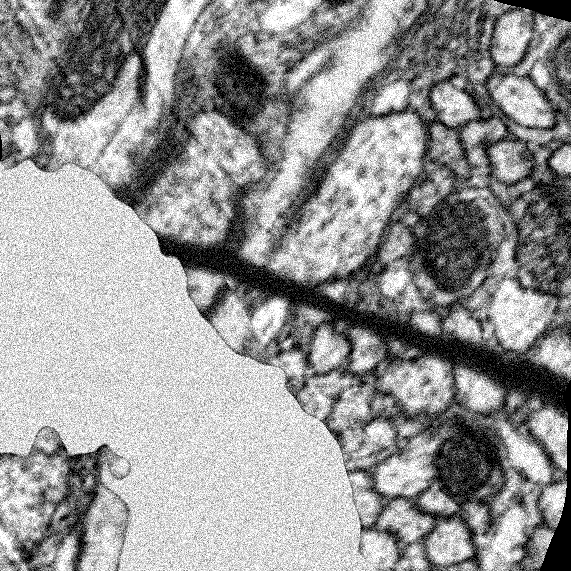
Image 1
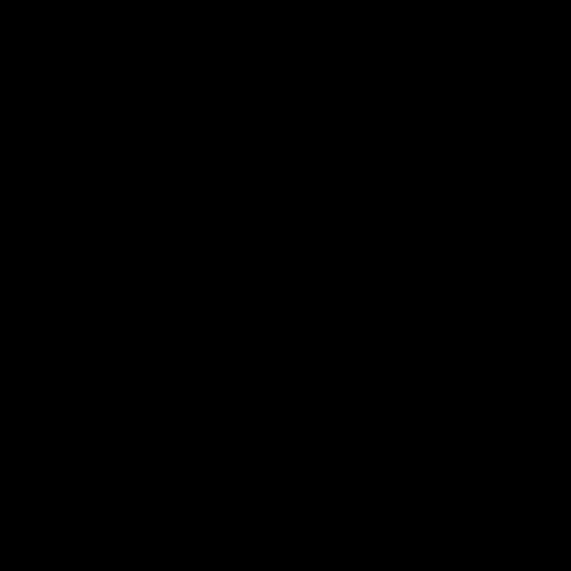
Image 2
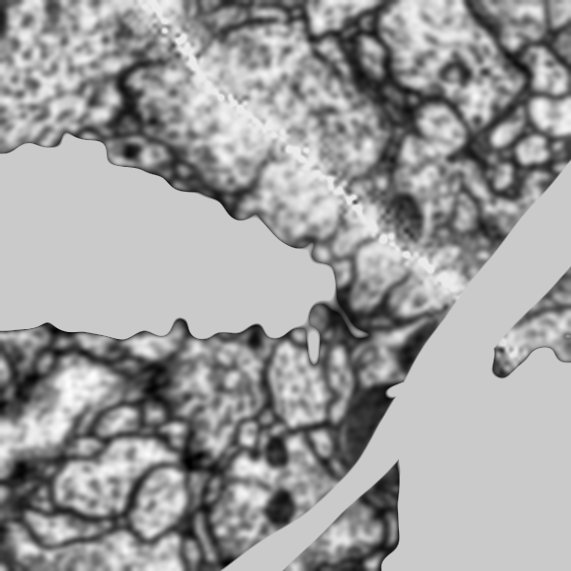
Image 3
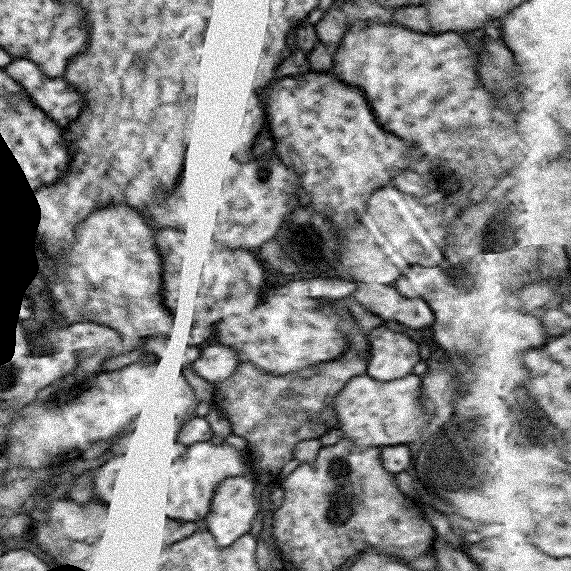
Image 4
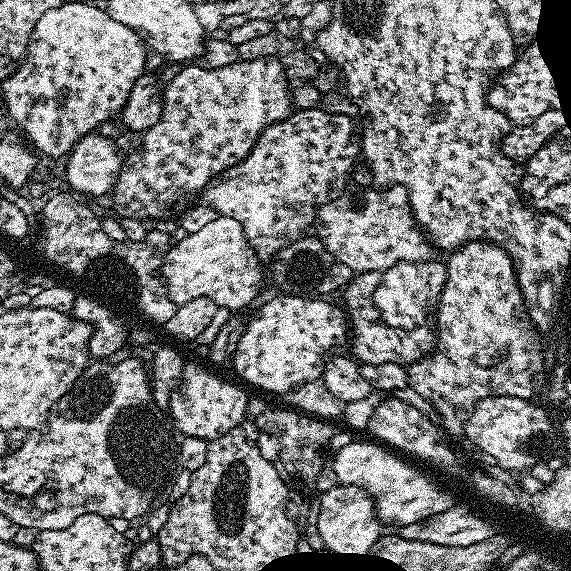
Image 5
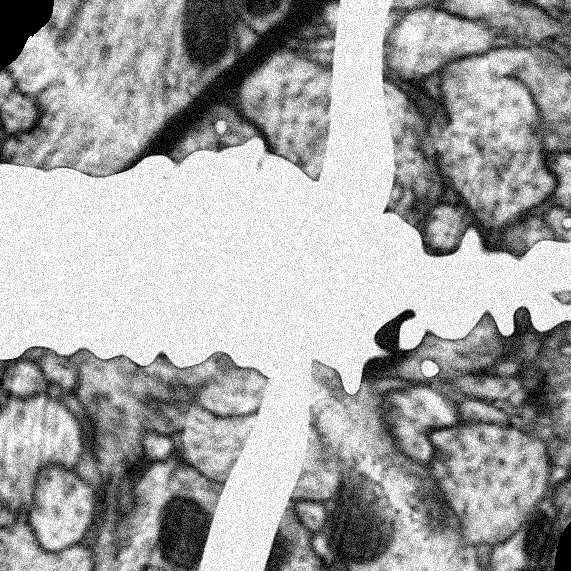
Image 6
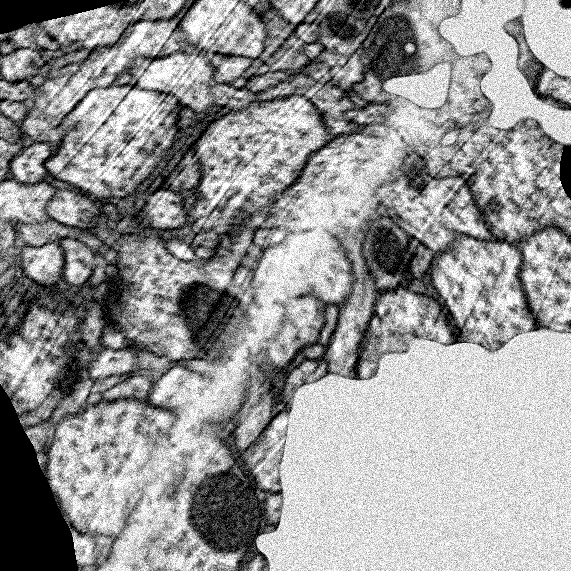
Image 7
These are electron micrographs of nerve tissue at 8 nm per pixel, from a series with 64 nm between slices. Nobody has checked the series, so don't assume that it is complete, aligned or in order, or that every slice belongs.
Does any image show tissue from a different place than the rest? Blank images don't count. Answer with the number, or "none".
1

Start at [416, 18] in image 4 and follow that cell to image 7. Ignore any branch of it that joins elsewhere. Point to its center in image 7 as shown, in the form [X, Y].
[224, 95]

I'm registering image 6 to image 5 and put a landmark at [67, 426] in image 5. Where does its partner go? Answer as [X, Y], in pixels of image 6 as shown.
[442, 539]

